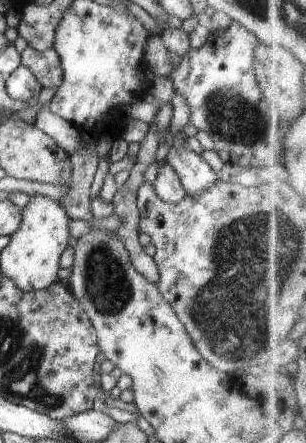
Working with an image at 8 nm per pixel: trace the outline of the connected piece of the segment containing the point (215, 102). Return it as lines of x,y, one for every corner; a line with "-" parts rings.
233,21
223,32
213,31
211,36
201,47
190,48
172,70
171,80
177,91
191,107
190,126
204,130
214,142
214,151
224,163
239,165
240,167
281,167
287,162
286,134
287,126
283,126
279,117
272,117
267,111
265,118
257,112
257,104
261,102
262,90
259,88
254,73
254,54
258,38
239,22

